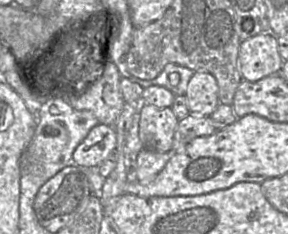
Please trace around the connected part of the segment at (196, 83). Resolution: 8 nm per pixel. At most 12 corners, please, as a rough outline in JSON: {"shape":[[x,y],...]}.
{"shape":[[196,71],[184,96],[190,114],[218,107],[215,77]]}

